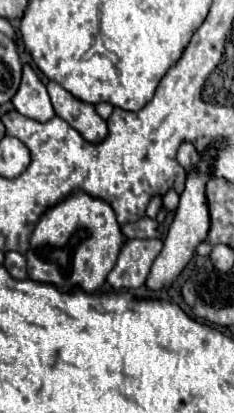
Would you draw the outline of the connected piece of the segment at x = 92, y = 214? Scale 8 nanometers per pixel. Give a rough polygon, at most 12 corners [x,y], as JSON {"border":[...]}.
{"border":[[84,190],[42,214],[30,280],[96,292],[122,254],[114,208]]}

